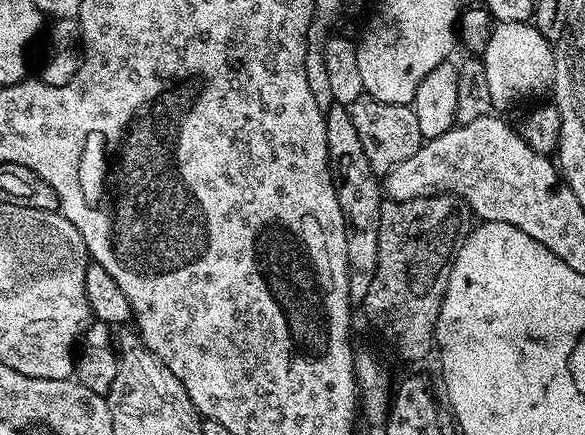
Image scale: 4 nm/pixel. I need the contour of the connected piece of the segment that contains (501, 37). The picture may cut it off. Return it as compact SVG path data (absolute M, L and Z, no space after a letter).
M518 22L510 23L506 28L493 29L490 44L486 44L482 55L486 81L490 84L493 111L504 112L500 110L522 101L523 98L547 95L554 80L555 59L553 43L544 39L542 32L538 32L534 24Z

